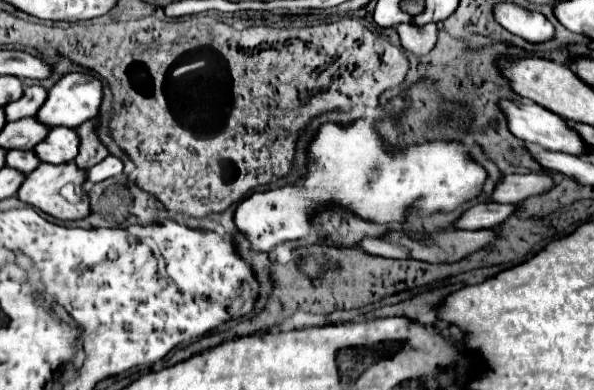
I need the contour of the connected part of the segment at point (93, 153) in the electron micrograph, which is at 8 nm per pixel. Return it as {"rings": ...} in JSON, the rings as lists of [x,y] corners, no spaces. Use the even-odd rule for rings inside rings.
{"rings":[[[95,119],[85,121],[83,125],[79,125],[77,137],[79,137],[79,155],[75,157],[75,163],[79,169],[89,171],[93,165],[101,163],[107,157],[107,149],[99,143],[97,133],[95,133]]]}

